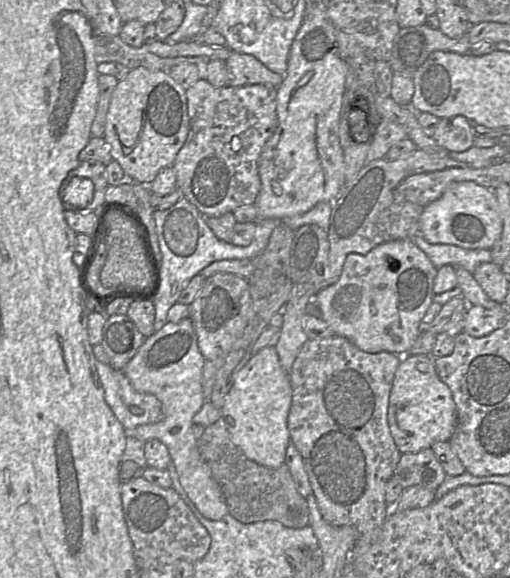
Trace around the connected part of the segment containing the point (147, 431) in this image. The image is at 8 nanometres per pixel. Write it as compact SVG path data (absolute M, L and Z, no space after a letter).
M189 318L178 323L167 322L147 337L123 369L123 373L137 392L152 394L160 401L163 419L157 423L140 425L127 433L143 442L150 439L161 441L169 451L179 482L189 499L206 519L219 521L228 514L227 504L198 450L198 440L192 432L193 417L205 402L202 389L203 367L204 357Z

